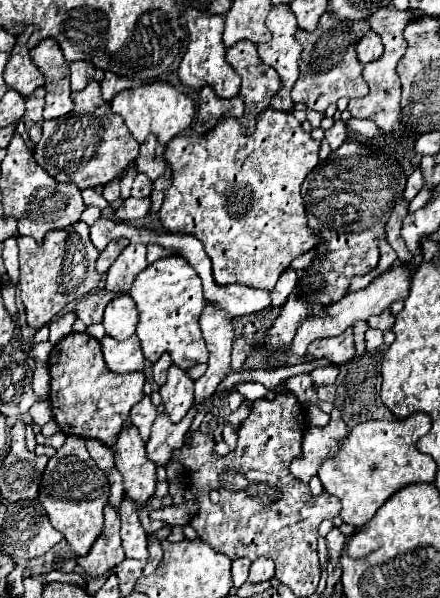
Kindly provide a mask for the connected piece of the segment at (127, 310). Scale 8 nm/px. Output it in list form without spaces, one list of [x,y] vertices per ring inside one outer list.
[[[119,295],[105,307],[103,315],[103,327],[109,337],[117,341],[129,339],[139,323],[139,313],[135,309],[135,301],[131,301],[131,295]]]

